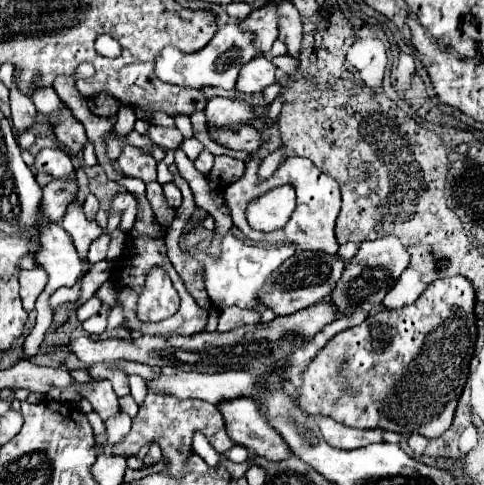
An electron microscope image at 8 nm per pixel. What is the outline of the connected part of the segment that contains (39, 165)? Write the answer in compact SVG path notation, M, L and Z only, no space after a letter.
M56 147L56 149L42 149L36 155L36 163L34 163L36 171L44 171L48 175L52 175L54 179L58 177L68 177L74 167L72 167L72 157L66 149Z

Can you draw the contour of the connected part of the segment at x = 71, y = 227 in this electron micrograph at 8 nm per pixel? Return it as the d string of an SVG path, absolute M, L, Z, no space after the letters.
M74 199L66 209L66 215L64 219L60 221L60 225L65 229L66 233L74 239L74 245L76 245L76 251L80 255L80 259L84 259L84 265L90 265L88 263L88 245L102 233L100 227L96 223L90 223L86 217L84 217L83 207L77 199Z

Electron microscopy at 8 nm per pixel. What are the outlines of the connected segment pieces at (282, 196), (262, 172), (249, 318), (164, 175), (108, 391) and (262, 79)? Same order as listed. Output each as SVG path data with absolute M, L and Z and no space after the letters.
M278 187L266 193L264 197L258 197L250 201L248 205L248 223L258 231L276 231L282 229L296 205L294 189L290 187Z
M281 146L262 161L258 172L260 180L265 180L272 176L280 165L283 153L284 147Z
M228 307L220 311L220 321L218 321L218 331L232 331L242 325L252 325L258 323L258 311L254 309L240 309L240 307Z
M178 149L167 150L164 159L157 165L157 181L163 185L168 182L173 182L173 174L167 170L174 163L174 155Z
M100 381L100 383L96 383L96 385L86 385L86 387L82 387L84 391L84 397L92 403L92 407L94 407L94 411L106 421L108 417L112 417L114 413L118 413L120 411L120 407L118 407L118 397L116 397L116 393L114 393L114 389L112 389L112 385L110 385L110 381Z
M256 55L250 63L242 65L242 71L236 81L236 91L240 93L256 93L276 81L276 67L264 55Z

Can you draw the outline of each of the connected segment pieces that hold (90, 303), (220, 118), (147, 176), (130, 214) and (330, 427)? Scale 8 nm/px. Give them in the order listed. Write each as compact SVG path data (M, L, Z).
M94 295L94 297L90 297L80 309L78 309L78 319L80 321L86 321L88 317L92 317L92 315L96 315L98 313L98 309L100 309L100 305L102 305L102 301Z
M216 97L210 99L206 109L206 119L210 127L234 127L240 123L248 123L254 119L254 111L250 105L238 101L238 99L224 99Z
M116 135L116 139L124 143L122 155L116 159L116 165L120 167L120 171L126 177L136 177L136 179L142 179L144 183L156 181L156 161L154 161L154 157L144 155L138 147L126 145L124 137Z
M132 193L116 195L116 197L112 199L110 213L120 213L120 225L118 225L118 229L122 229L122 231L130 231L132 225L134 225L134 221L136 221L138 201L134 199Z
M320 417L318 427L326 441L338 449L358 449L366 447L370 443L380 443L382 441L382 429L354 429L346 427L330 417Z

